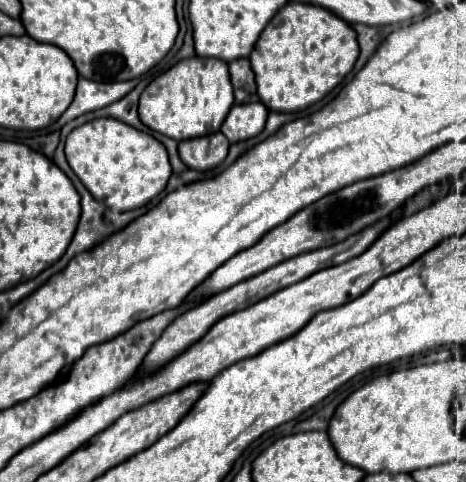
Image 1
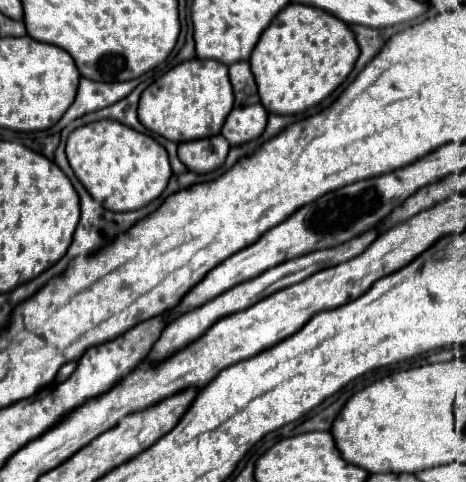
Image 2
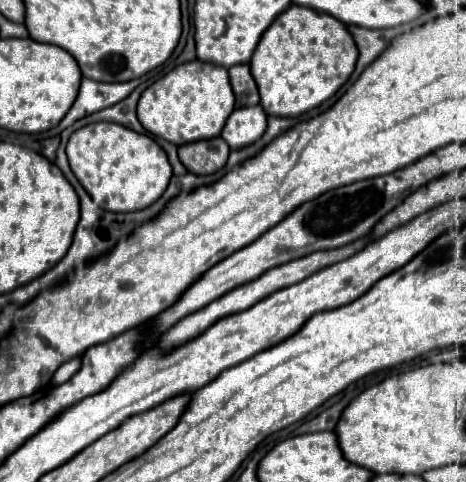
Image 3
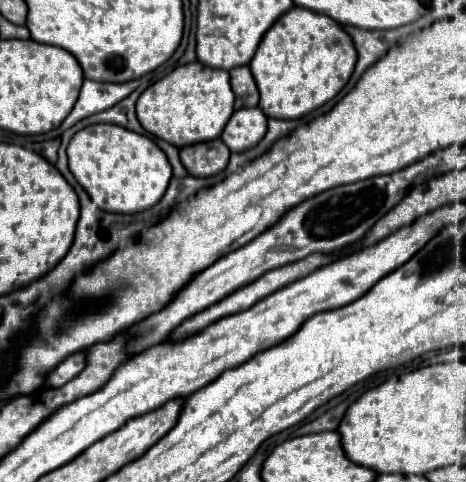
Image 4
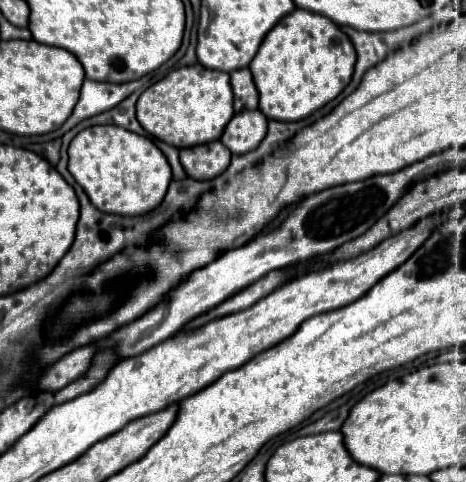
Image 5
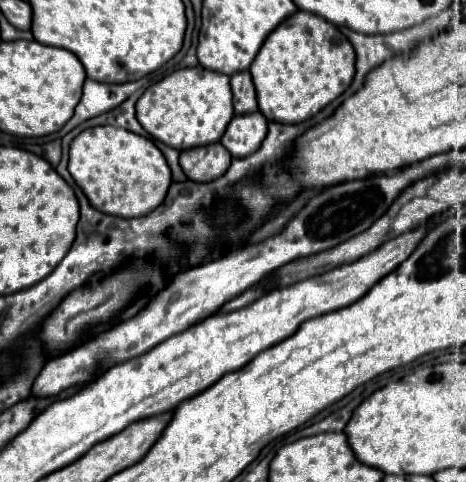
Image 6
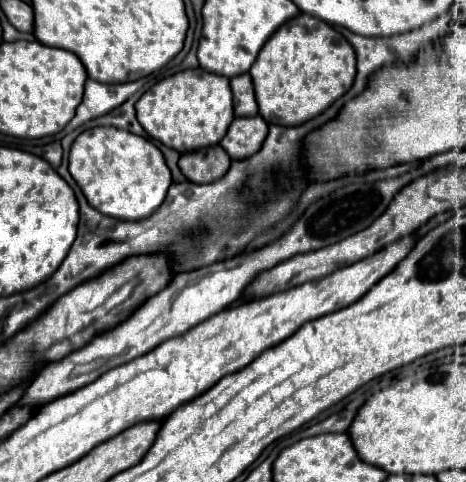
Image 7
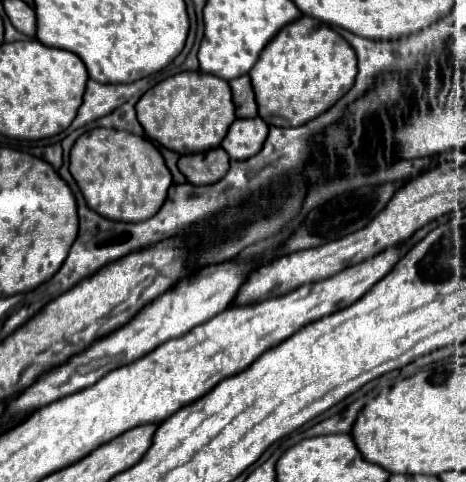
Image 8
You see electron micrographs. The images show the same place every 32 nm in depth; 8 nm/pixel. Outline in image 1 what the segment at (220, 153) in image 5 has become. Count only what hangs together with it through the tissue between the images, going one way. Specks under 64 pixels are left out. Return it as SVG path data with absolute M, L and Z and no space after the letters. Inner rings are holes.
M220 132L214 136L204 136L204 138L192 138L186 142L178 144L178 152L182 162L188 168L194 170L210 170L216 168L228 154L228 138L224 138Z

